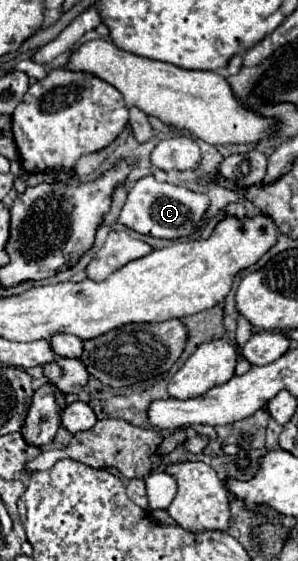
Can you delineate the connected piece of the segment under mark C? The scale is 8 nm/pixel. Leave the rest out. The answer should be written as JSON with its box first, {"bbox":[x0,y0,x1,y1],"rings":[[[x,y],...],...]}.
{"bbox":[119,176,209,238],"rings":[[[145,176],[131,186],[119,222],[125,224],[127,228],[133,228],[139,234],[155,238],[183,238],[195,232],[207,206],[209,206],[207,194],[199,194],[185,186],[169,182],[157,182],[153,176]]]}

